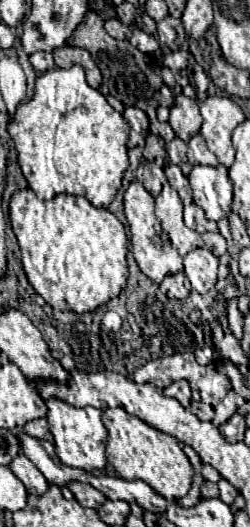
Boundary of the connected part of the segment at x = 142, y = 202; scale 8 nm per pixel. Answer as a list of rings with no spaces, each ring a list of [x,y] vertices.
[[[133,181],[129,185],[129,189],[125,191],[125,215],[127,215],[127,221],[131,225],[133,257],[139,265],[139,269],[149,279],[153,279],[155,283],[161,283],[163,277],[183,271],[183,257],[179,253],[173,253],[169,239],[161,239],[161,225],[157,223],[157,217],[153,213],[153,201],[155,199],[151,197],[151,193],[139,181]]]

